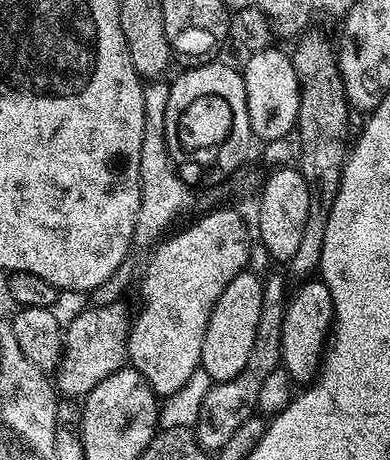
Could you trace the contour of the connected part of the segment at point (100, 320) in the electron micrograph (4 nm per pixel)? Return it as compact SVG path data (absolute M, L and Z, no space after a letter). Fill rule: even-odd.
M124 301L114 304L96 307L86 306L85 311L80 311L63 328L63 360L54 371L54 386L61 396L69 400L76 401L85 395L89 395L99 383L106 381L115 371L128 363L128 335L132 332L133 312L128 312L128 307Z

